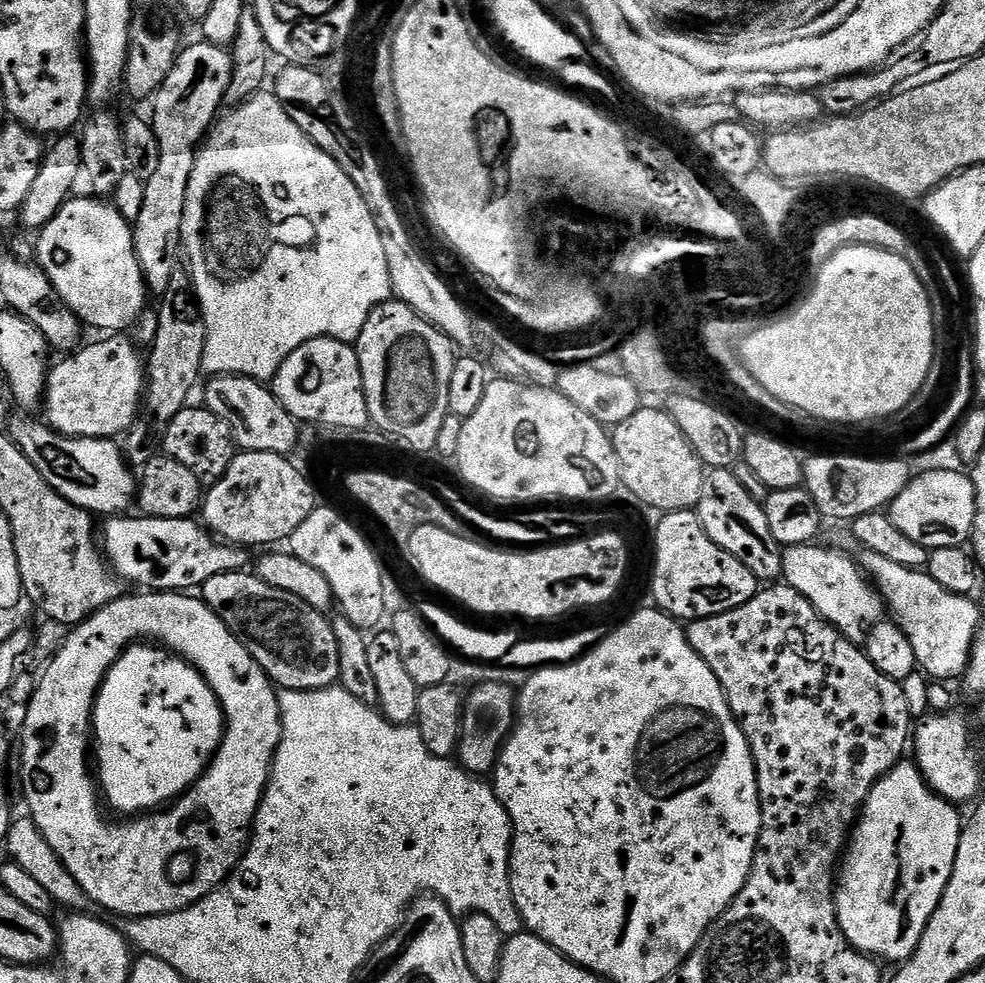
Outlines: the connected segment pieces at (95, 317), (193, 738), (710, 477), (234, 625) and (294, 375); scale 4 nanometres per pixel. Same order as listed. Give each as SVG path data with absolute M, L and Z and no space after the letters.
M77 195L75 198L70 198L66 201L58 210L56 217L54 217L45 228L39 229L38 236L40 236L40 240L37 239L35 241L36 260L41 270L50 278L54 290L58 290L58 294L66 302L68 309L76 316L79 316L87 327L89 324L92 328L101 328L101 330L104 331L101 333L104 334L120 334L125 331L123 328L129 327L128 329L131 329L133 325L139 321L140 317L145 315L147 308L144 307L147 306L148 299L150 299L148 285L144 283L144 274L140 269L139 259L136 257L136 243L132 237L133 225L129 223L129 221L124 220L120 213L120 209L113 206L111 203L105 202L100 198L89 198L90 200L87 200L86 197L79 196L80 195Z
M140 642L131 648L127 648L116 659L116 665L106 673L92 713L92 731L94 733L94 772L98 777L99 791L109 809L112 807L114 811L120 812L116 814L123 814L125 817L132 818L137 814L151 814L171 805L198 782L200 775L207 770L209 762L215 758L216 751L220 748L220 743L224 738L224 707L218 702L214 690L202 673L195 666L189 664L183 656L169 652L163 647L153 646L148 642Z
M714 468L705 475L698 515L706 534L722 550L734 554L761 582L776 582L784 574L784 548L770 532L764 505L746 494L746 486L734 478L730 468Z
M248 570L227 572L210 578L202 589L202 599L226 622L226 626L250 650L250 654L262 666L262 670L281 689L293 688L313 692L319 688L331 688L339 681L338 638L332 629L332 620L321 609L302 602L286 590L278 590Z
M314 338L298 346L298 350L282 362L278 374L270 381L270 387L278 402L282 402L298 422L325 423L353 430L369 427L362 370L351 343L334 338Z

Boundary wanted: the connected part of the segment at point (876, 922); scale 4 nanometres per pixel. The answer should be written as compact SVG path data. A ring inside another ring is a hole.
M901 762L876 781L846 845L835 889L836 917L854 948L877 961L907 962L918 950L922 934L950 882L962 831L961 809L925 780L919 767Z

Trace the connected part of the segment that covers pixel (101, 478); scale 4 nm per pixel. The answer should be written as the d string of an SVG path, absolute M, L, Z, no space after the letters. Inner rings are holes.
M24 410L16 413L8 420L7 435L38 466L38 474L62 494L74 506L85 508L88 512L111 518L127 513L128 508L138 500L138 476L126 463L125 453L112 438L82 438L81 436L63 436L48 427L47 423L35 420L35 415Z

